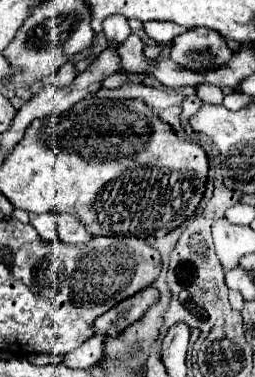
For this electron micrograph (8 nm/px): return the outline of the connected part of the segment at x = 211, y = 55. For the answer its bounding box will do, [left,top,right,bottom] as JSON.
[171,27,233,73]

